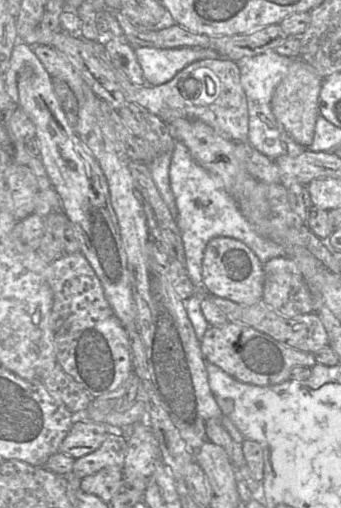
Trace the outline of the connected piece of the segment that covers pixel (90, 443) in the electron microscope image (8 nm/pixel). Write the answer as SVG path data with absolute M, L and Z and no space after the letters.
M90 420L74 421L60 445L60 453L77 459L94 452L108 435L104 425Z

